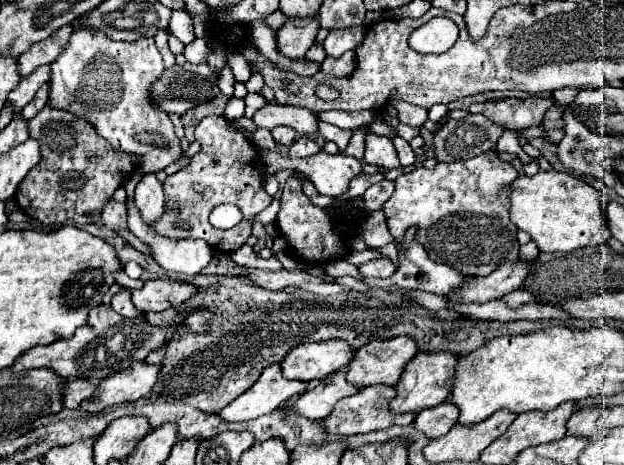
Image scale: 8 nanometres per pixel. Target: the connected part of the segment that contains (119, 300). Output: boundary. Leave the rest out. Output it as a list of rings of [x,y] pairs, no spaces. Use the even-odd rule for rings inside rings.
[[[123,289],[121,293],[113,295],[111,307],[113,307],[113,311],[117,311],[117,313],[123,315],[123,317],[133,317],[133,319],[145,321],[145,315],[139,313],[139,311],[135,309],[135,305],[131,303],[131,293],[129,293],[129,289]]]

